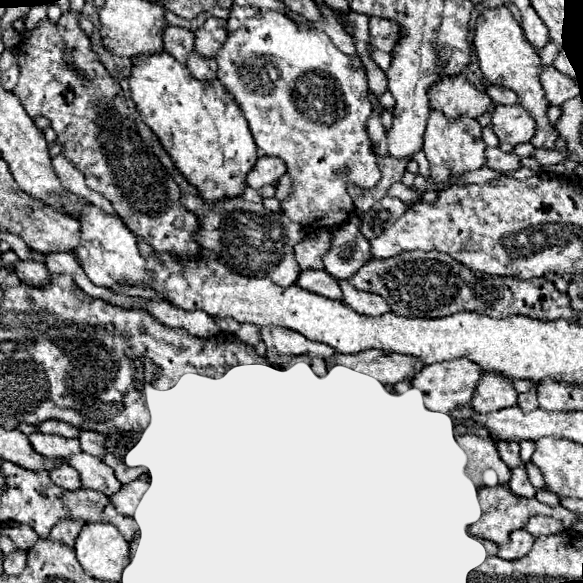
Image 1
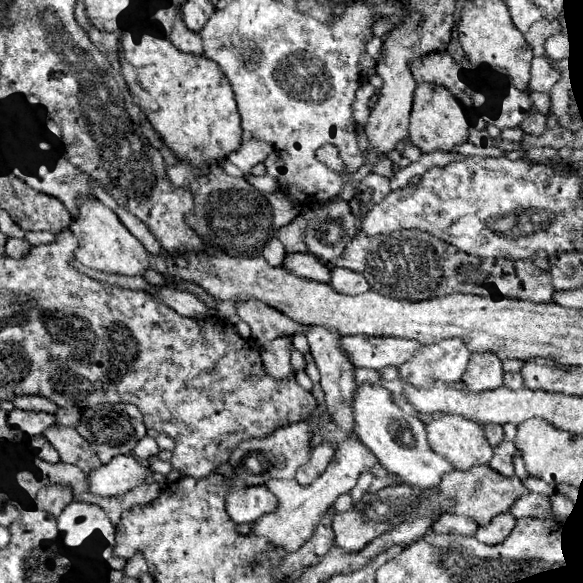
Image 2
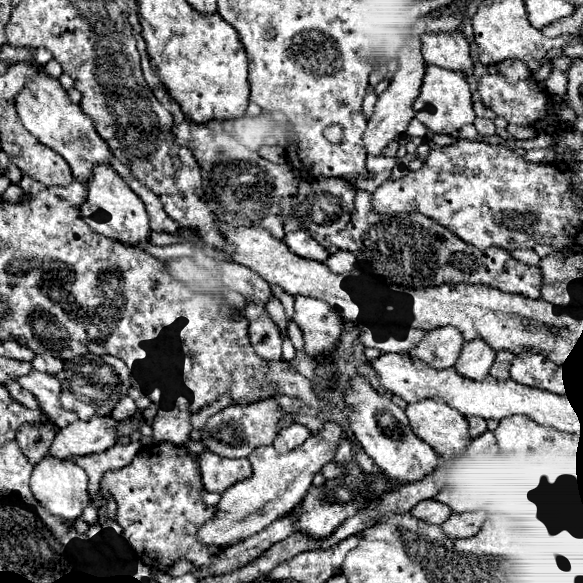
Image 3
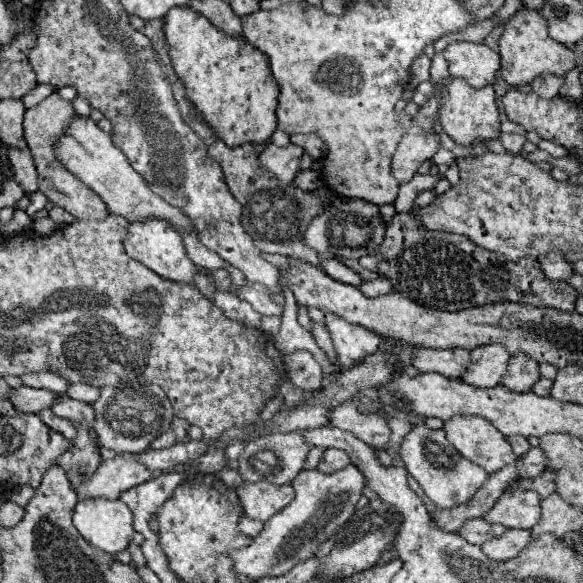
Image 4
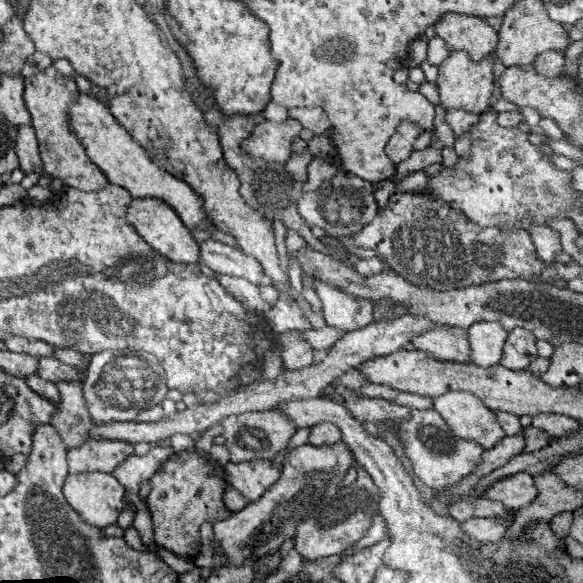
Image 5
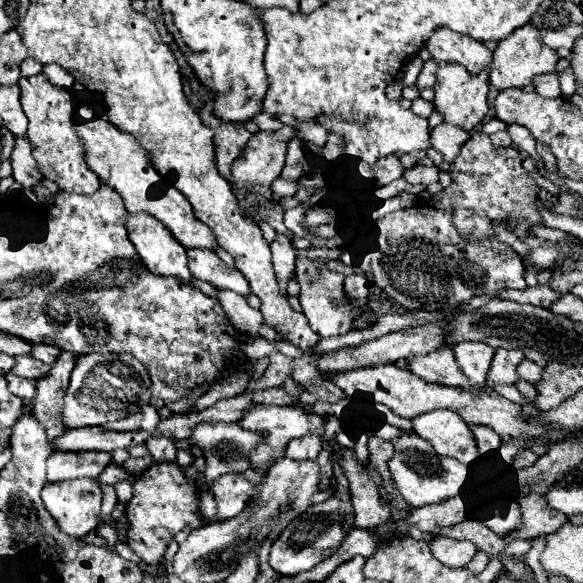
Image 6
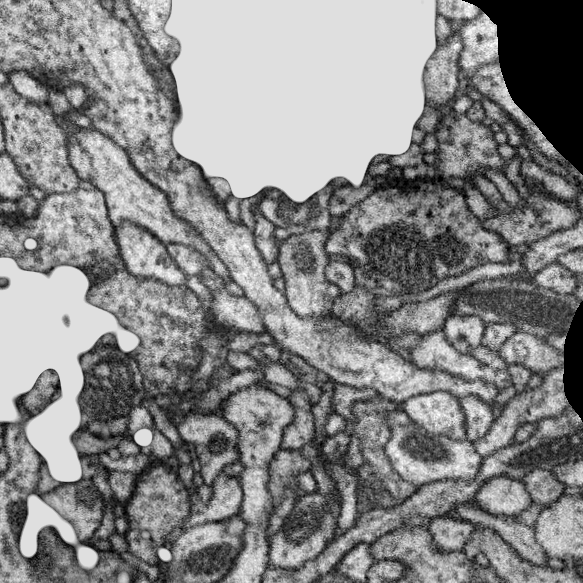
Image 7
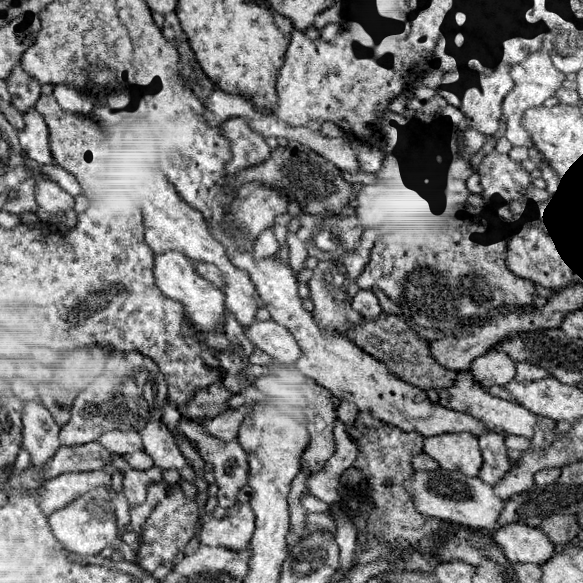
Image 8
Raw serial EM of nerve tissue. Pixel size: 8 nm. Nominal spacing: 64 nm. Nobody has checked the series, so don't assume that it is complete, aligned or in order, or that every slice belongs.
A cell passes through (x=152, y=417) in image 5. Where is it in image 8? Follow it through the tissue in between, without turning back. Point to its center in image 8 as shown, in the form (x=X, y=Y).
(x=119, y=444)

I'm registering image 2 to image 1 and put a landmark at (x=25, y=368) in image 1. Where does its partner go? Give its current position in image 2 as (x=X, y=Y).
(x=8, y=345)

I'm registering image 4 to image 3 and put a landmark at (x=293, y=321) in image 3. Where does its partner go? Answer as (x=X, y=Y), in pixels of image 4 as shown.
(x=330, y=346)

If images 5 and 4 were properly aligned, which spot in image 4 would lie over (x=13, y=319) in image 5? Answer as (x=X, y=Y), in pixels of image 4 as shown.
(x=20, y=350)

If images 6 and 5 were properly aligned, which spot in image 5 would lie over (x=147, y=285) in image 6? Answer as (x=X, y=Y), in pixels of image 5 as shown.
(x=161, y=277)

